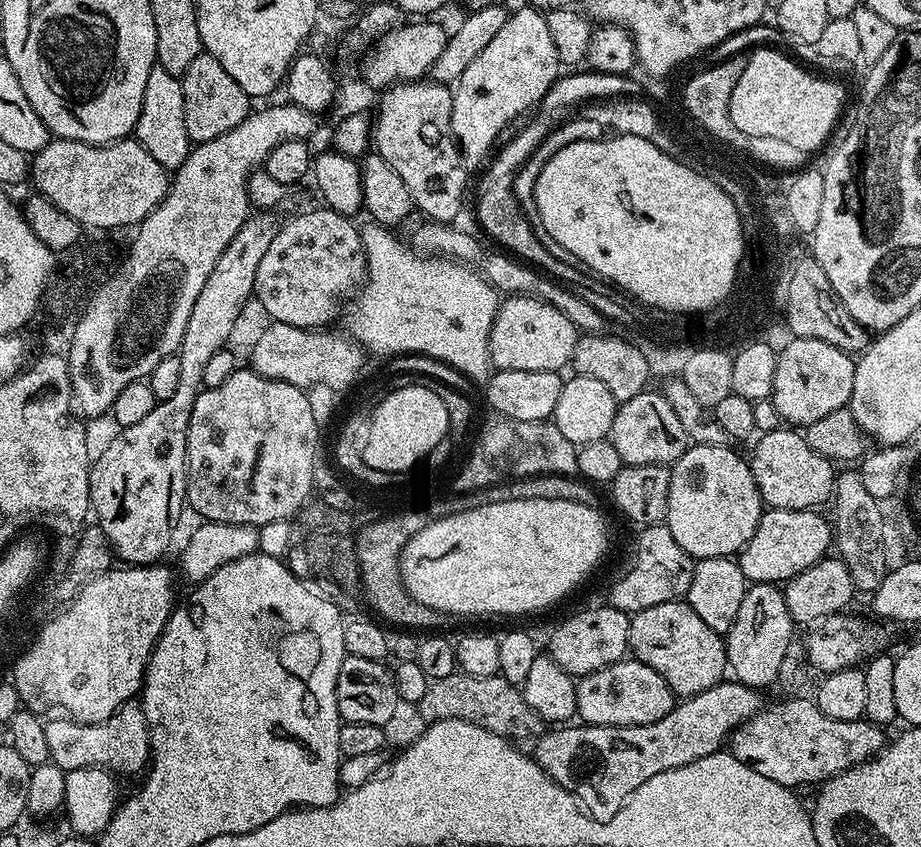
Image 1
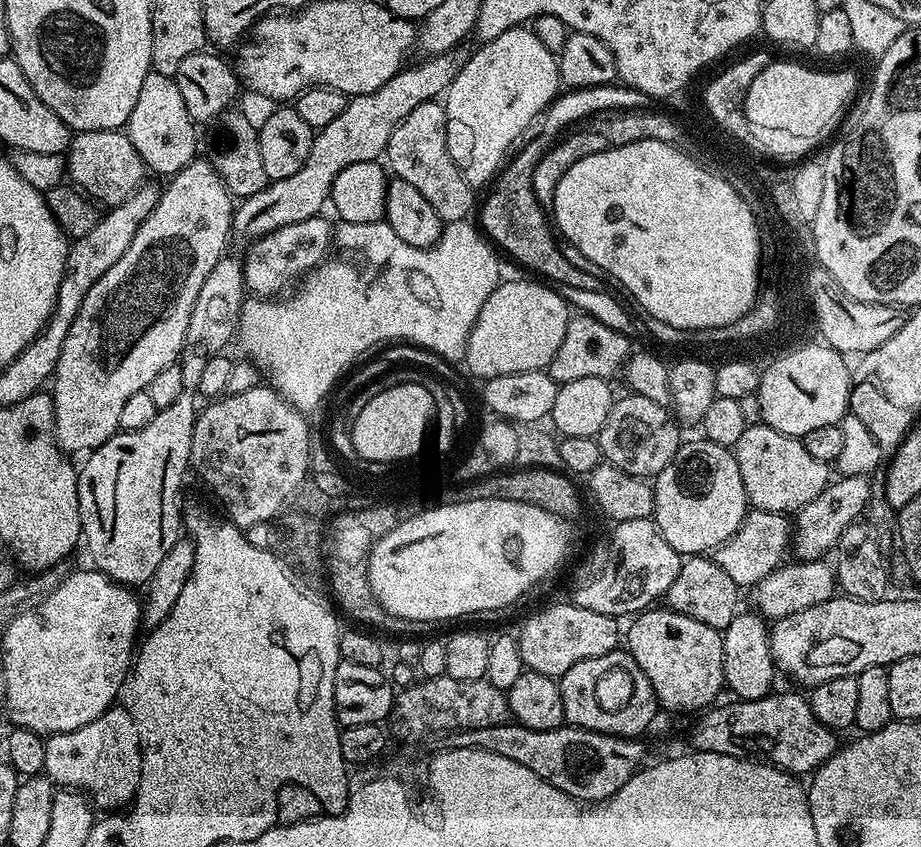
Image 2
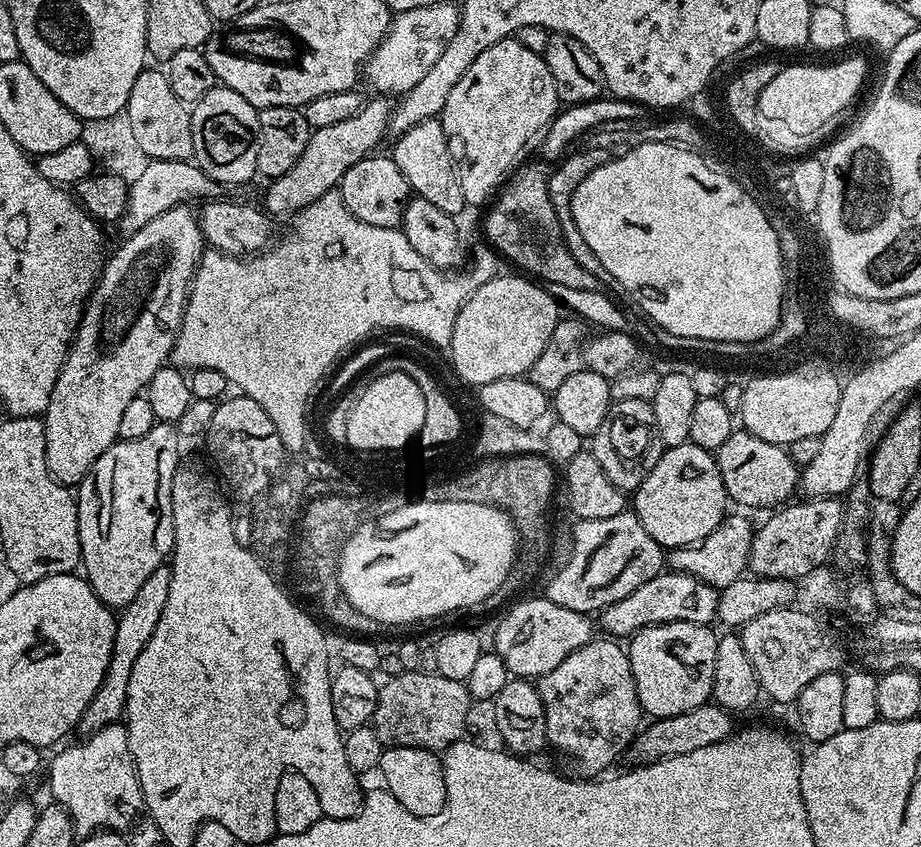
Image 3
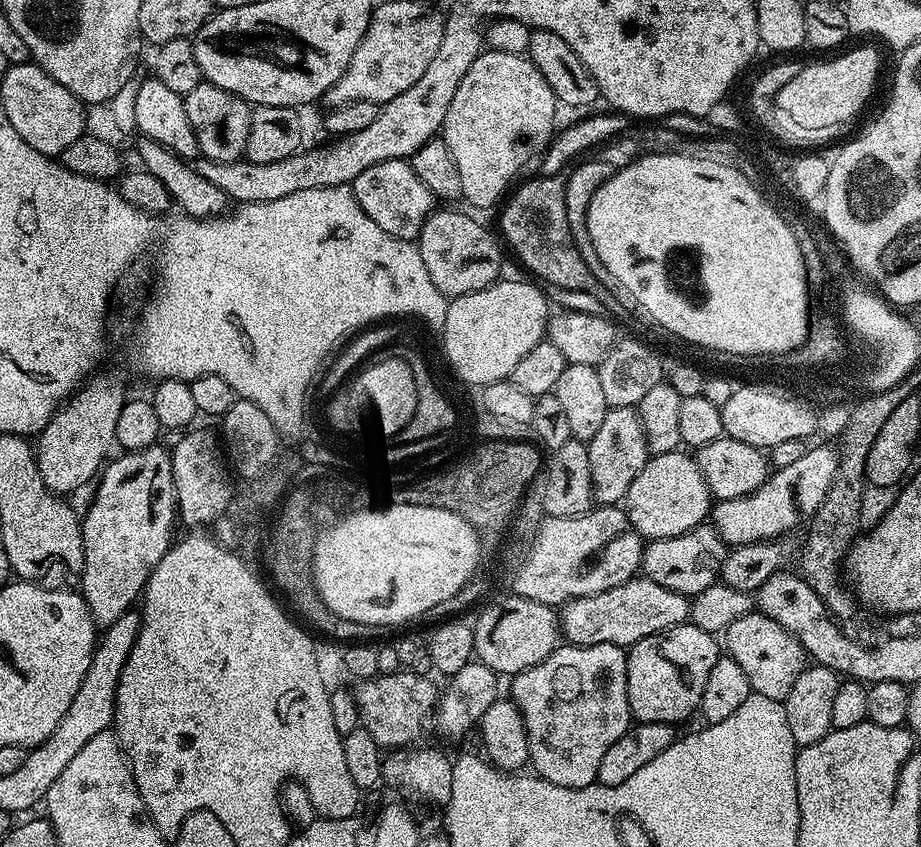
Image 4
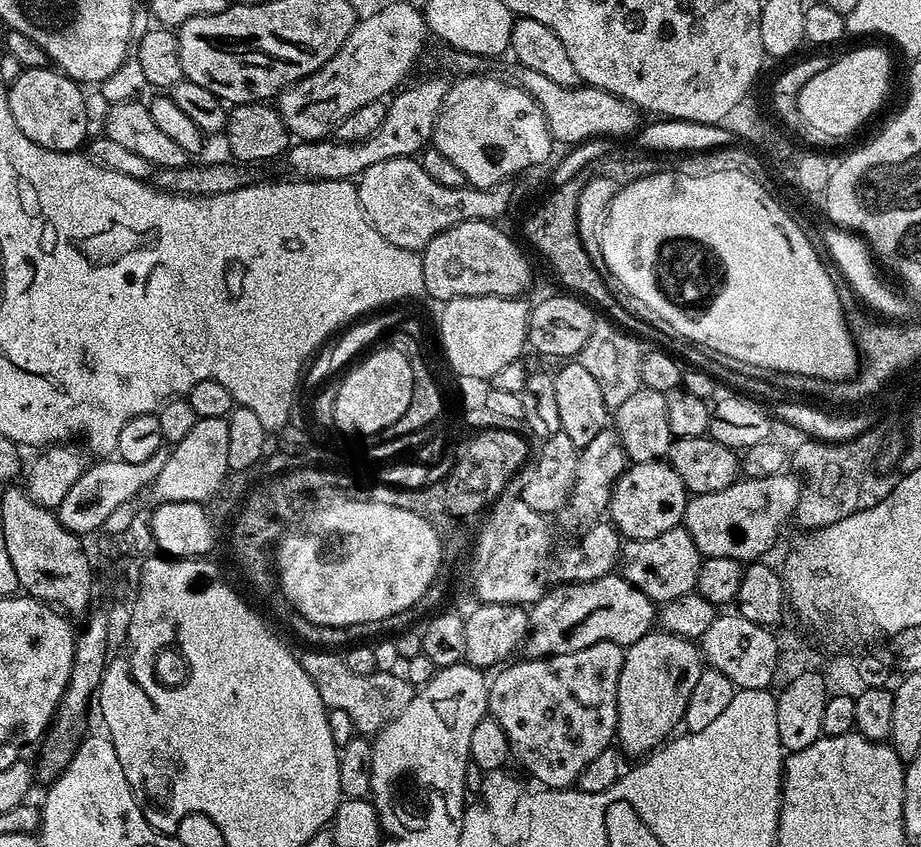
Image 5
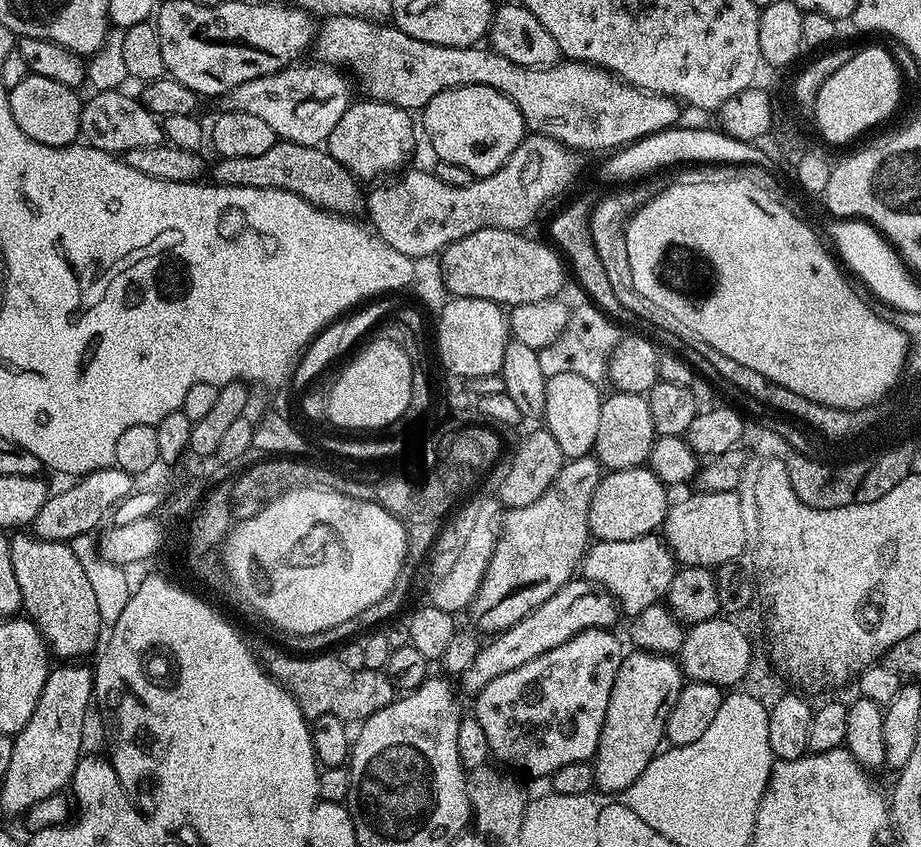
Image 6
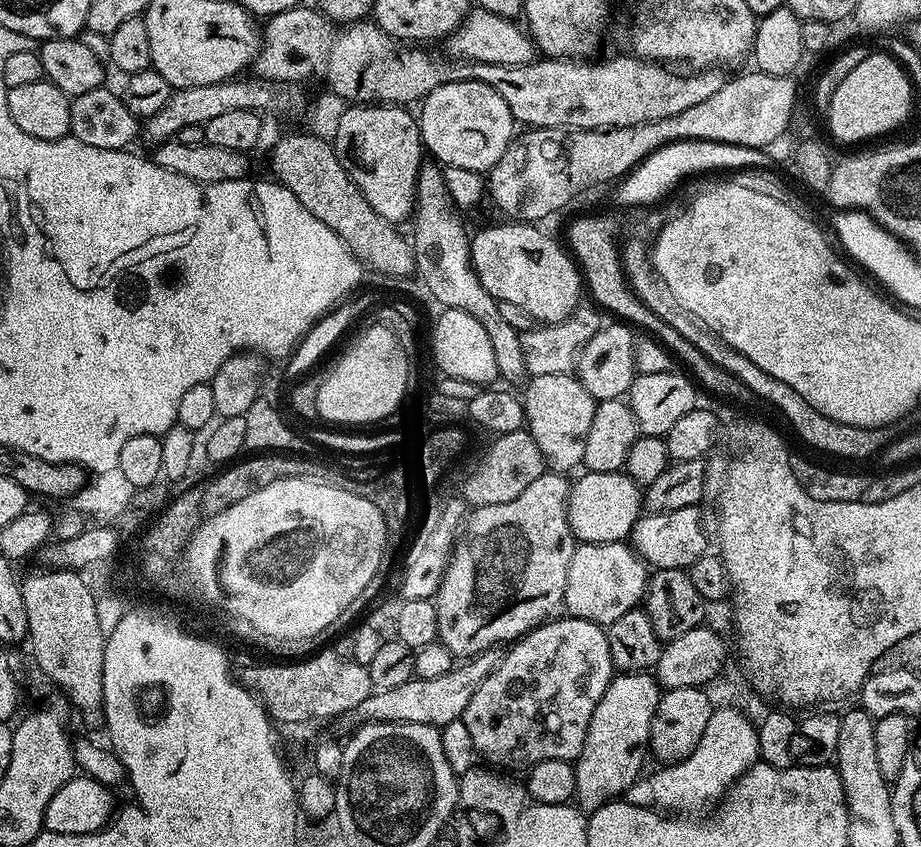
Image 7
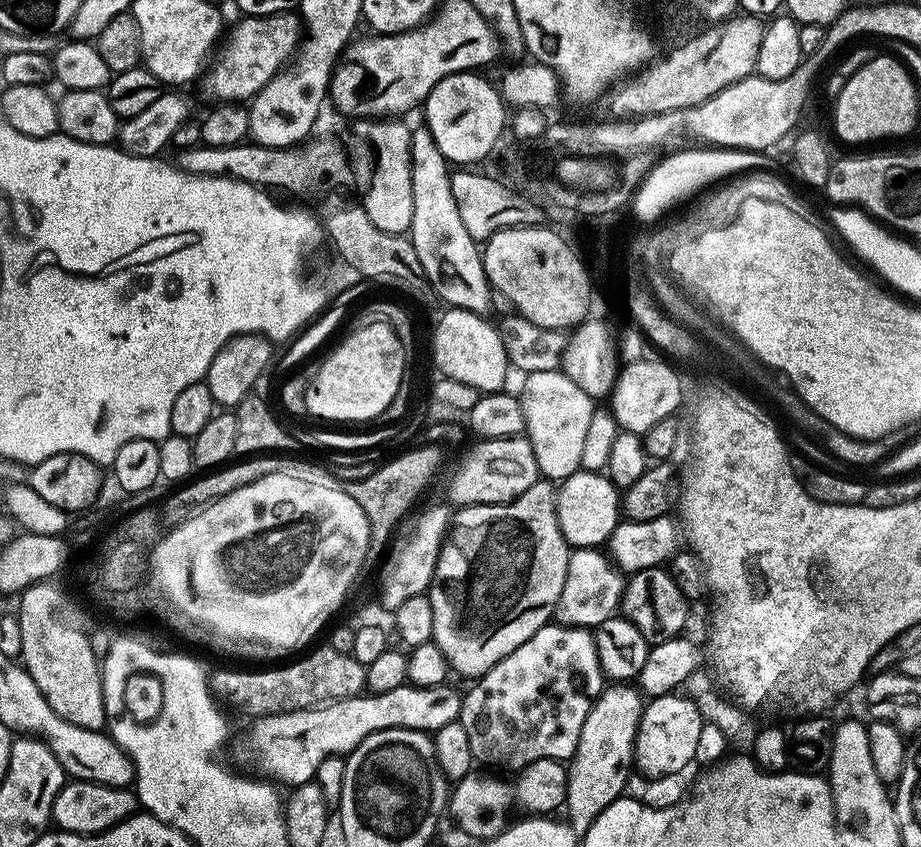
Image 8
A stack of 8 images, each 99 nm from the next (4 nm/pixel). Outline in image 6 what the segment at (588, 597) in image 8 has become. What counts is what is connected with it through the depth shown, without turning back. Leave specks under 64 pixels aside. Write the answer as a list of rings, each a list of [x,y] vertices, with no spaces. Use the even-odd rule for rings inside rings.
[[[653,534],[634,538],[626,542],[596,540],[584,553],[582,561],[583,579],[609,592],[616,599],[621,613],[637,616],[646,606],[661,603],[670,590],[678,571],[676,555],[668,549],[663,535]]]

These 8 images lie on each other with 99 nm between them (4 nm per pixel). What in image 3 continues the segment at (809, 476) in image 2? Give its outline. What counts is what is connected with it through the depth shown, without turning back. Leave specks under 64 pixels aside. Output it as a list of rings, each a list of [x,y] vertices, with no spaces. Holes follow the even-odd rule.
[[[733,430],[730,438],[726,438],[726,442],[722,442],[722,446],[716,449],[714,455],[718,462],[718,470],[722,474],[722,484],[726,486],[726,494],[733,505],[741,504],[744,508],[773,507],[772,509],[775,509],[777,506],[791,501],[795,497],[792,495],[798,492],[802,472],[790,458],[787,447],[763,441],[745,430]]]

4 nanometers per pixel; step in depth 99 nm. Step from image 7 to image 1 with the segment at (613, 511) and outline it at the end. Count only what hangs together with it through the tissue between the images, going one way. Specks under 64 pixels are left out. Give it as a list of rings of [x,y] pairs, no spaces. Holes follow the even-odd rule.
[[[693,443],[677,460],[670,465],[670,494],[668,495],[668,514],[666,523],[674,542],[686,550],[686,554],[696,560],[735,557],[740,549],[754,538],[762,511],[760,491],[754,482],[752,465],[735,452],[728,444],[706,445]]]

